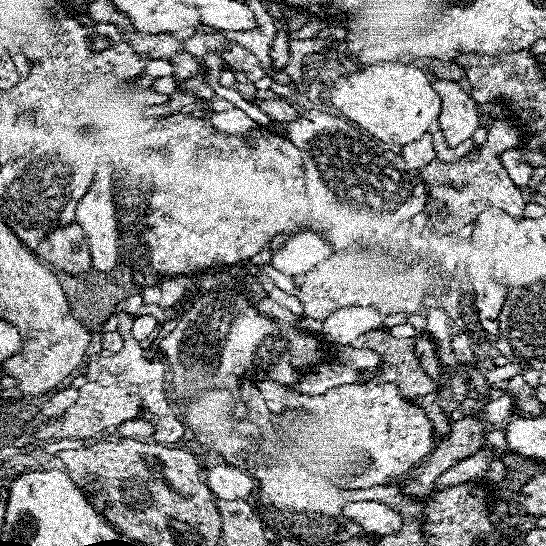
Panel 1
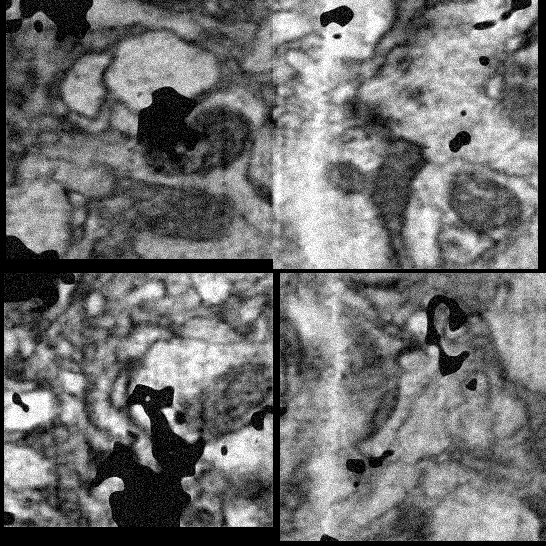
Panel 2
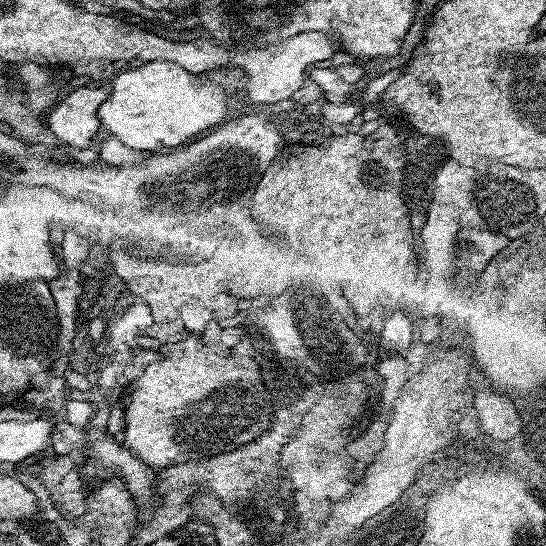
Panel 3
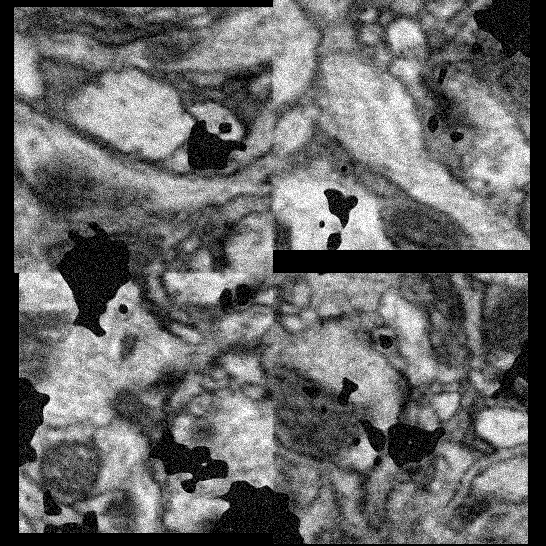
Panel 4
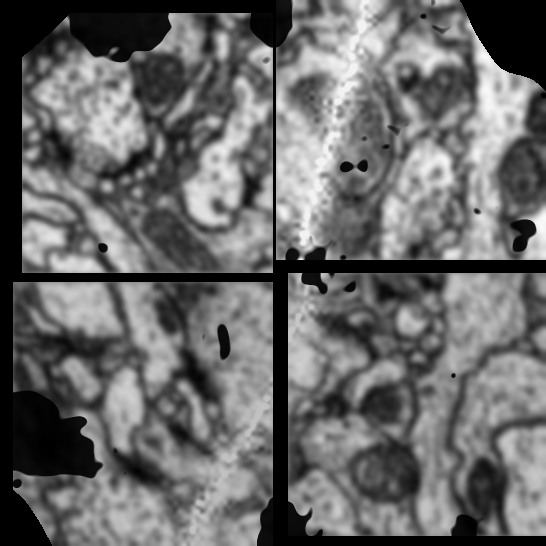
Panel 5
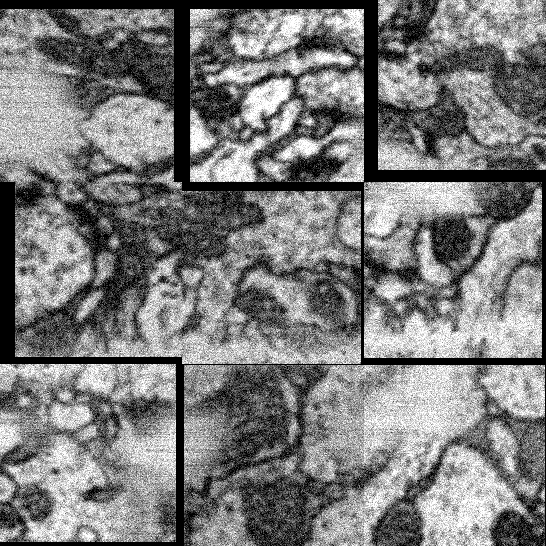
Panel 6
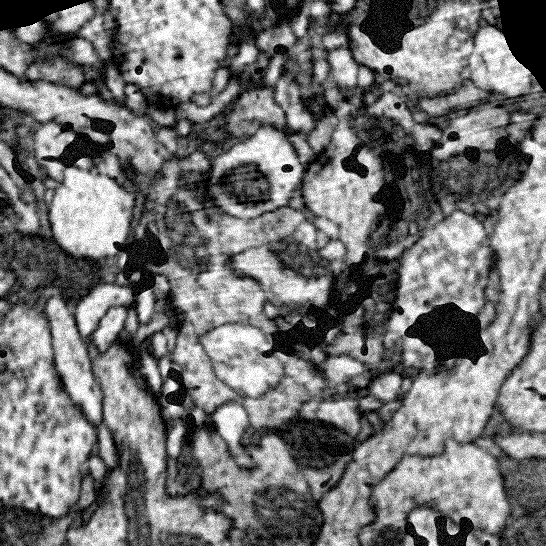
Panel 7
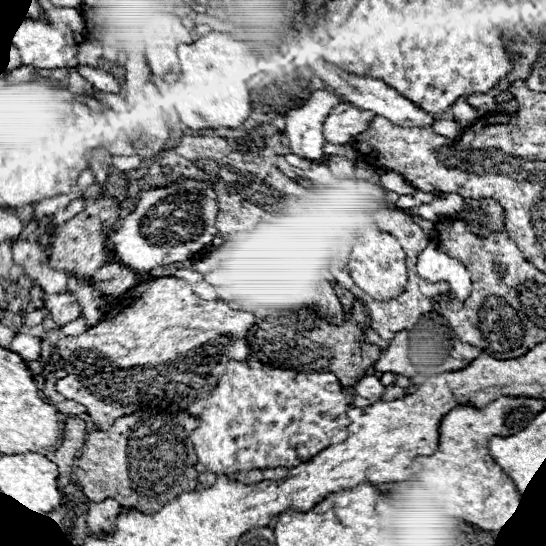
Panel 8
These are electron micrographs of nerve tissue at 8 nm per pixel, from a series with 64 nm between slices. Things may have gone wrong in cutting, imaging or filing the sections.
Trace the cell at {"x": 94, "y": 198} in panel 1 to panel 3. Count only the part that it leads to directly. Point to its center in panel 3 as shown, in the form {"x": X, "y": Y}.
{"x": 440, "y": 228}

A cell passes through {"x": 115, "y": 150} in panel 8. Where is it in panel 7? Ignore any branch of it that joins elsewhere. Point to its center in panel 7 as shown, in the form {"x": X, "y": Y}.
{"x": 197, "y": 238}

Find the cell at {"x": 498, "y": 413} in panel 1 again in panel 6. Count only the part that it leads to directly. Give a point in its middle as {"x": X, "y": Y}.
{"x": 66, "y": 418}

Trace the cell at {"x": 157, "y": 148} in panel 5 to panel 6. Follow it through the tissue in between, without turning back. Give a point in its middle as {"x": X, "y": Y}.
{"x": 84, "y": 311}

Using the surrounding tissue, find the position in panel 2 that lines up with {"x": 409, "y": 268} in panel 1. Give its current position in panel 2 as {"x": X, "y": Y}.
{"x": 166, "y": 233}

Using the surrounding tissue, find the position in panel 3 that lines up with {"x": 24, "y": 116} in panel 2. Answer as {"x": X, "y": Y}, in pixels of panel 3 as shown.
{"x": 12, "y": 144}

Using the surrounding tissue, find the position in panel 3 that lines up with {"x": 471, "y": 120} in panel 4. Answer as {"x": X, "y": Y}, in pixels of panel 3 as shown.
{"x": 344, "y": 422}

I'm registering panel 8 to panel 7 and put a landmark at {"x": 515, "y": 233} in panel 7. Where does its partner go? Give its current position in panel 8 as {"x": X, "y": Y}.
{"x": 210, "y": 506}

